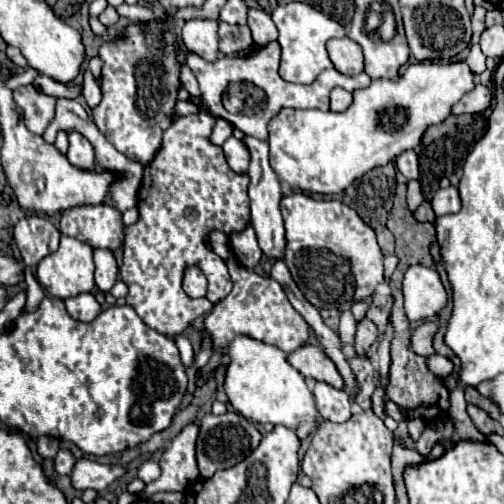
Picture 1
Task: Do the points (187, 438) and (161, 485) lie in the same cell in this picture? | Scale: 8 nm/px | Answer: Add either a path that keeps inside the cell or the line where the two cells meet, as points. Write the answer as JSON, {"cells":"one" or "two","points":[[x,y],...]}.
{"cells":"one","points":[[172,456]]}

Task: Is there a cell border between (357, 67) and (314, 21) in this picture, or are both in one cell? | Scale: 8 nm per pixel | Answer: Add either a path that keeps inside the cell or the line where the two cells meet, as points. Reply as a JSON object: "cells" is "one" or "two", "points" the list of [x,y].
{"cells":"two","points":[[334,69],[334,64],[331,62],[331,58],[329,58],[326,47],[327,42],[333,38],[344,38],[347,35]]}

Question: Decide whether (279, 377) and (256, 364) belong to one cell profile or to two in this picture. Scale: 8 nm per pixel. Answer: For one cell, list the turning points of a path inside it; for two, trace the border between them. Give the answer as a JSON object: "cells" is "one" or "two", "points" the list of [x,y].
{"cells":"one","points":[[276,379]]}

